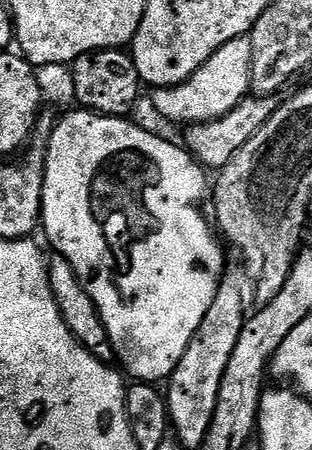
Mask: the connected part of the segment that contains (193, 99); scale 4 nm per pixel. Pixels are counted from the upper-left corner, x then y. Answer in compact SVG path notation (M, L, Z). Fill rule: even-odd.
M251 36L230 39L230 43L218 47L218 51L214 51L214 55L210 55L210 59L206 59L206 63L202 63L194 75L190 75L190 79L165 89L152 89L152 105L158 116L181 127L218 119L234 111L234 107L238 107L238 103L249 96L252 88L251 62Z

